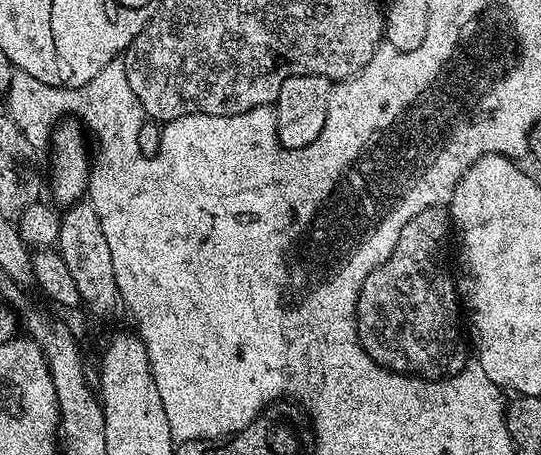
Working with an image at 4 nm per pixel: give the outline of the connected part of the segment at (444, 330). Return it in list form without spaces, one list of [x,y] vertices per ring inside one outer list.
[[[428,207],[407,221],[391,257],[387,257],[387,261],[380,263],[367,277],[367,281],[363,281],[363,289],[357,298],[357,340],[380,367],[431,380],[455,375],[467,366],[467,335],[463,330],[459,283],[455,278],[454,264],[453,267],[449,264],[452,255],[454,258],[455,228],[449,208]]]

